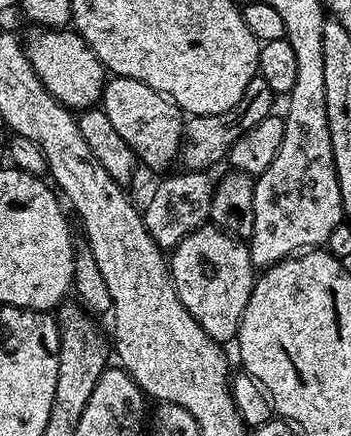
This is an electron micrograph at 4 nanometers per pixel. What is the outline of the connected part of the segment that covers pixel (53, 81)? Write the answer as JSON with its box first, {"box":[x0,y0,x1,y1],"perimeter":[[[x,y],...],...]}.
{"box":[26,28,107,112],"perimeter":[[[41,28],[35,32],[26,41],[26,53],[49,94],[72,110],[80,112],[94,107],[101,99],[107,74],[90,46],[75,30]]]}

